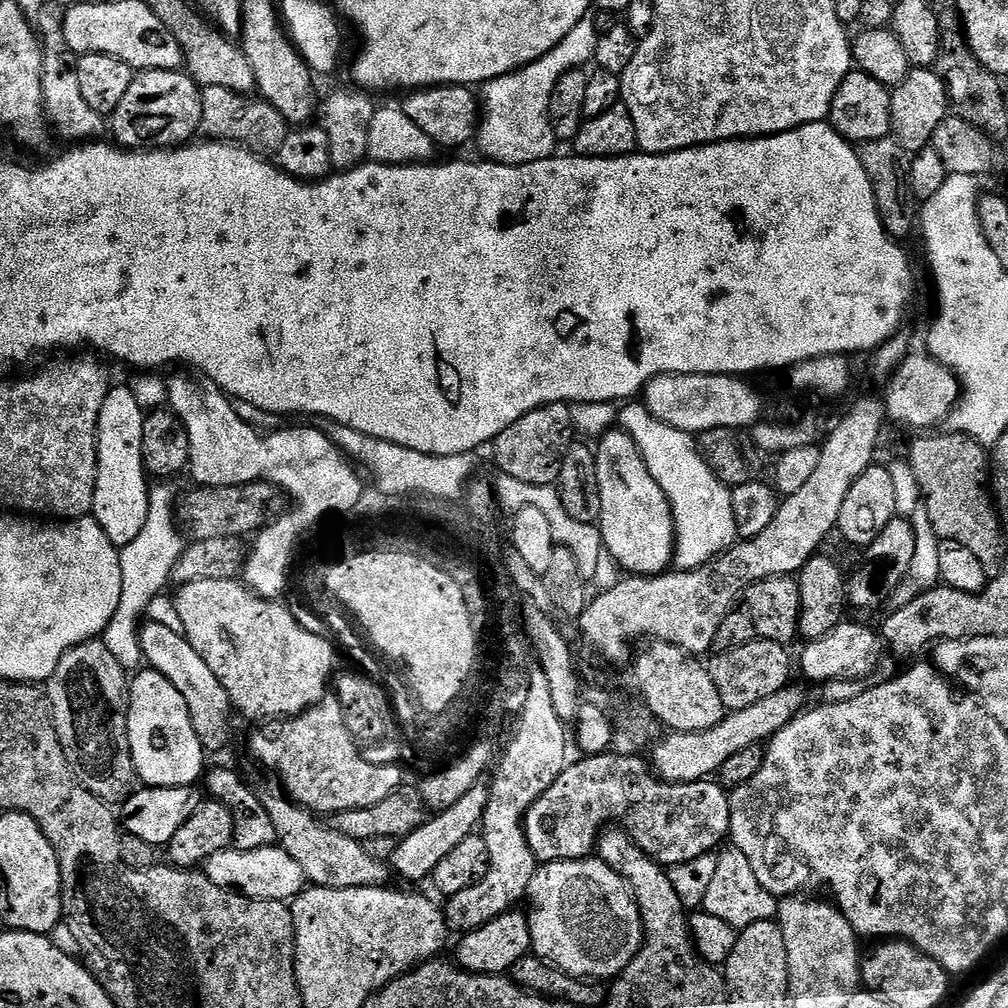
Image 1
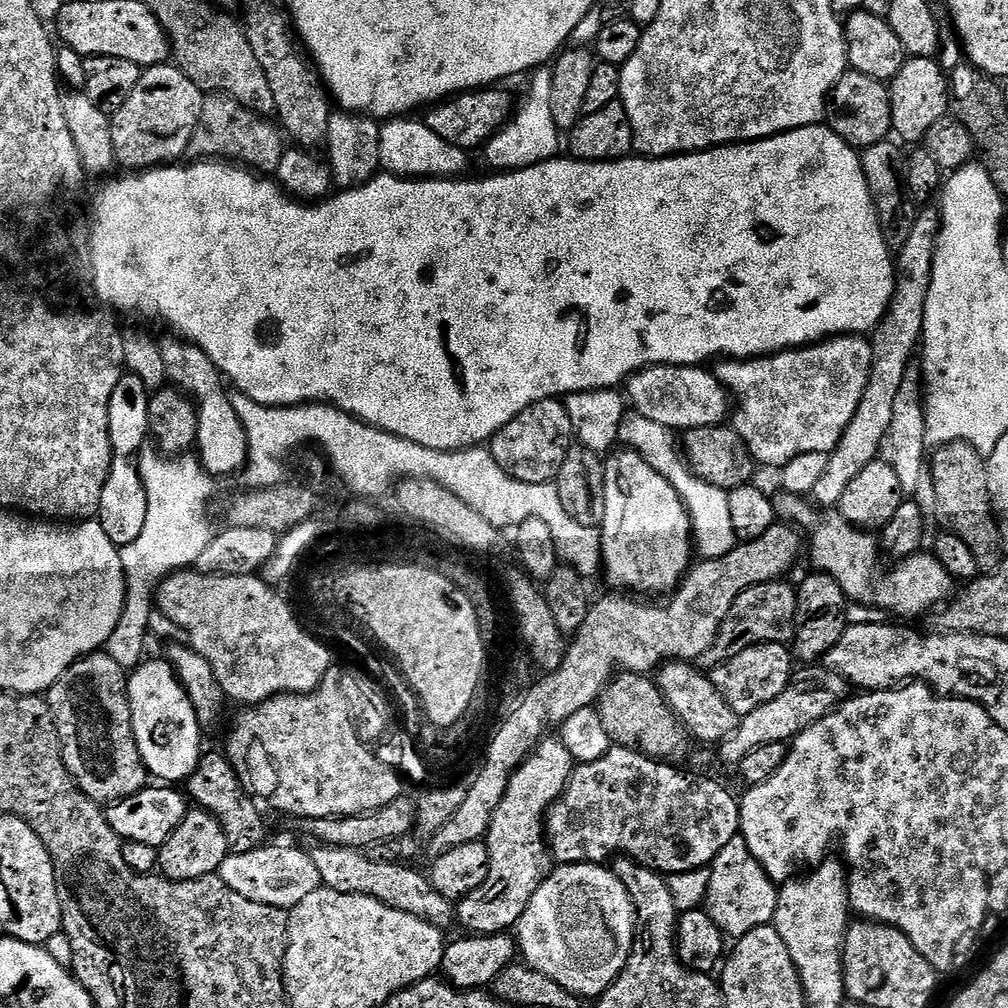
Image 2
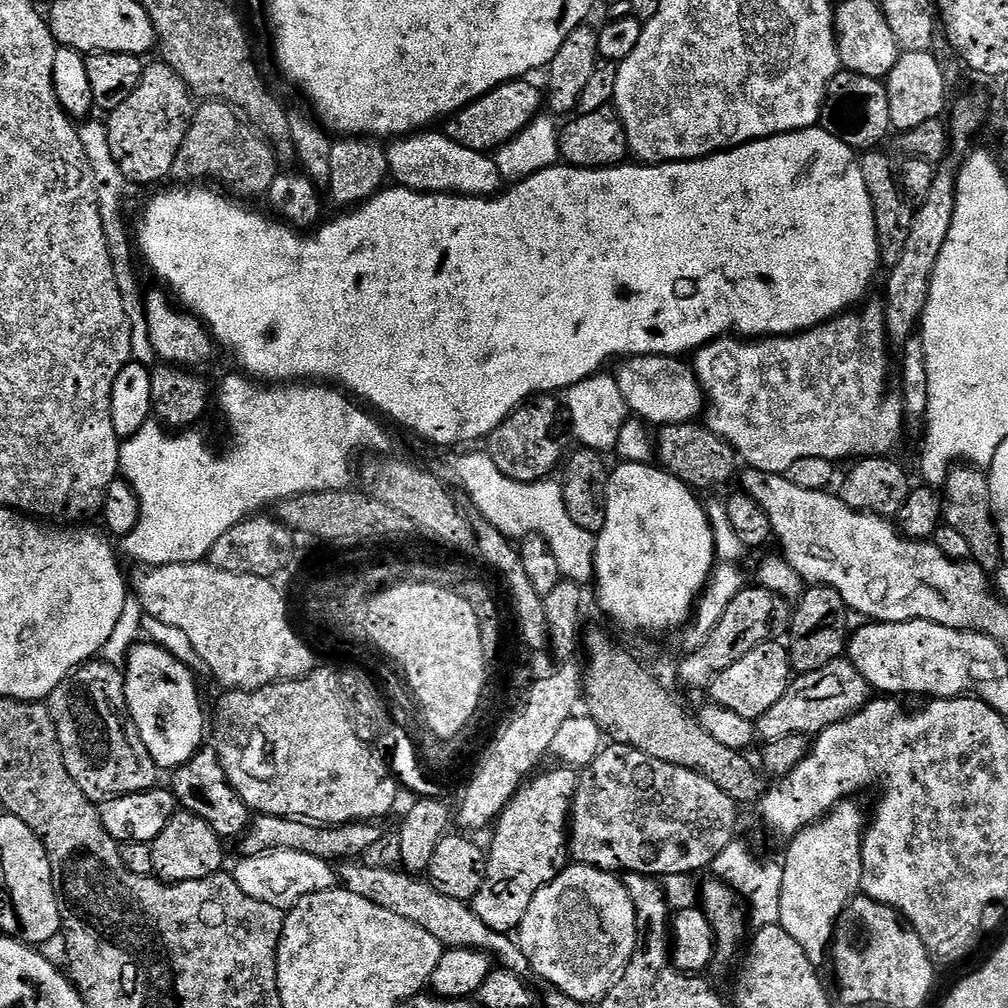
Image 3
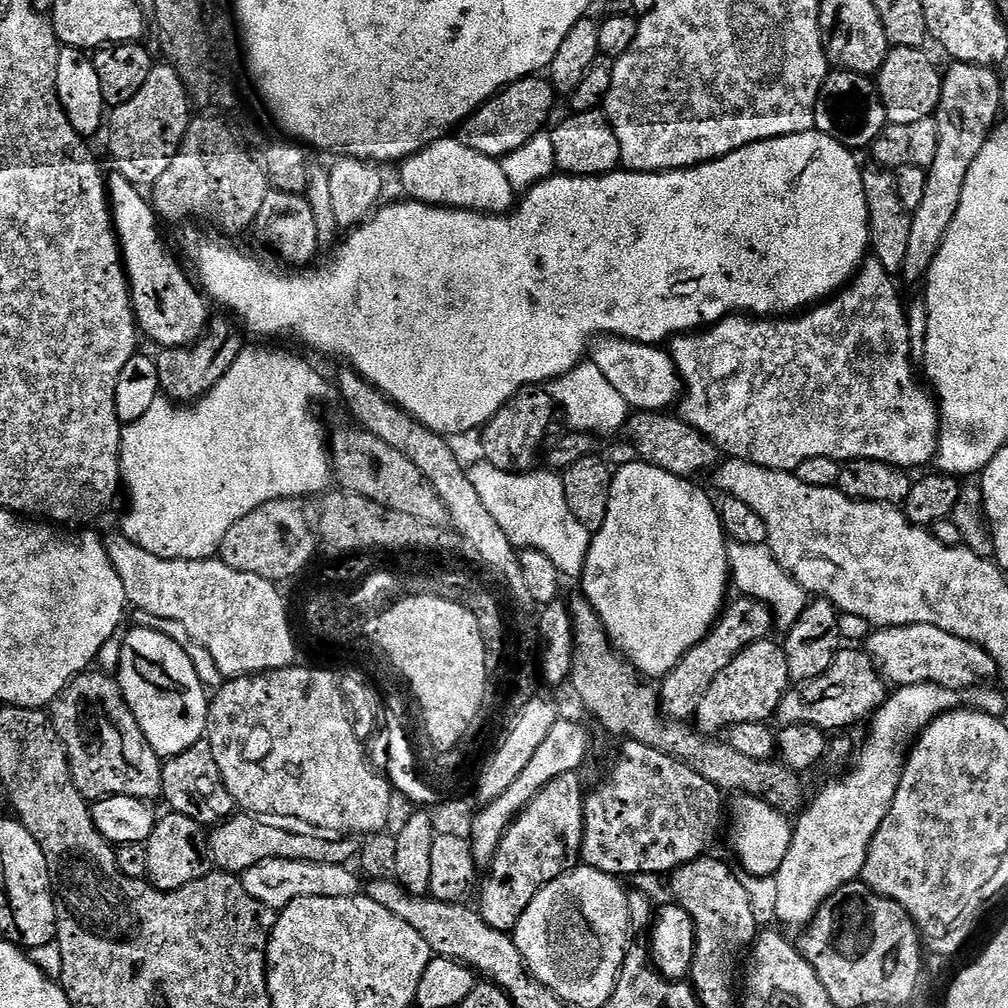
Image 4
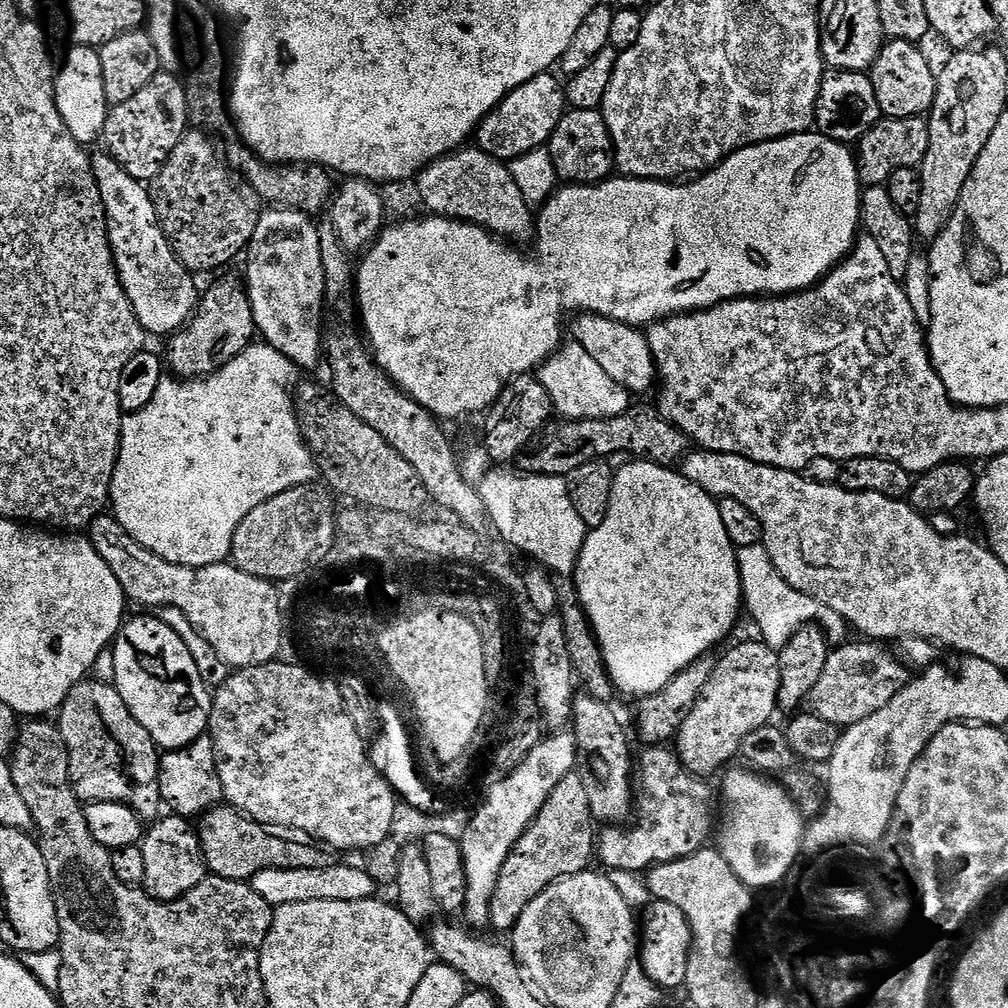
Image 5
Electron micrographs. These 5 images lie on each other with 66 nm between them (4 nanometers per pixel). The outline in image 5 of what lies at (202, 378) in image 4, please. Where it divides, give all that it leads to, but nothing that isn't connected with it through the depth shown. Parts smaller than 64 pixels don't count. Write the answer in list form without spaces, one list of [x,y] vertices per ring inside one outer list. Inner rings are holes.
[[[224,276],[207,289],[203,289],[199,305],[192,317],[179,332],[167,337],[166,364],[177,377],[198,380],[212,376],[226,366],[238,354],[242,354],[257,339],[258,333],[252,303],[245,281],[236,276]]]

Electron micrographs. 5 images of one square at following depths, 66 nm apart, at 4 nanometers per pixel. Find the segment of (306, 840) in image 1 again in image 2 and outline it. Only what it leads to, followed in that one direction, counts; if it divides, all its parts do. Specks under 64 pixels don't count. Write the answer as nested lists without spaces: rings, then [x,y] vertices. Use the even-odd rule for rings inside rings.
[[[316,846],[311,849],[310,855],[314,866],[318,866],[320,874],[320,882],[323,887],[333,888],[342,894],[358,894],[359,896],[369,896],[394,908],[402,910],[408,914],[414,914],[418,918],[422,918],[426,922],[430,922],[436,928],[441,930],[447,929],[448,923],[454,920],[454,904],[453,901],[447,900],[442,894],[438,894],[438,890],[434,890],[431,879],[427,875],[424,876],[416,868],[407,868],[404,864],[387,864],[384,860],[371,860],[371,855],[365,854],[358,848],[325,848]]]

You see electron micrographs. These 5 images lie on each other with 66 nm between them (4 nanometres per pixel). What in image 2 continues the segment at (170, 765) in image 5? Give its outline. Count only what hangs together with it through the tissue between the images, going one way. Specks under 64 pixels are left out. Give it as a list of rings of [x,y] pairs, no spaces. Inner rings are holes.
[[[205,751],[201,755],[198,766],[186,781],[186,792],[195,807],[218,818],[226,830],[229,853],[246,854],[250,850],[265,847],[269,837],[267,838],[268,828],[264,825],[264,816],[260,813],[261,805],[244,789],[234,766],[223,751]]]

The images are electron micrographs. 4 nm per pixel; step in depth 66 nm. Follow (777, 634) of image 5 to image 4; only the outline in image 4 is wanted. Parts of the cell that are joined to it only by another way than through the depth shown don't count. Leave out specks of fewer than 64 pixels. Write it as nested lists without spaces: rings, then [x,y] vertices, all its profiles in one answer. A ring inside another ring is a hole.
[[[729,543],[728,565],[730,580],[741,597],[762,602],[771,610],[775,623],[788,630],[796,624],[799,616],[806,610],[810,601],[809,593],[801,584],[776,561],[774,554],[768,549],[767,543],[760,545],[740,545]]]

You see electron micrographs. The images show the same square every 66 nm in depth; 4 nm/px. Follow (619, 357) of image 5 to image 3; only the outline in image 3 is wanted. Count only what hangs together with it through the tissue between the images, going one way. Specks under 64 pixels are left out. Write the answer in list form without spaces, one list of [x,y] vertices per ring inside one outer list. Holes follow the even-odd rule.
[[[629,356],[619,361],[620,369],[614,372],[618,382],[618,390],[622,390],[622,398],[626,398],[629,413],[652,426],[666,424],[691,424],[696,416],[705,411],[706,397],[691,363],[683,364],[683,359],[674,356]]]

